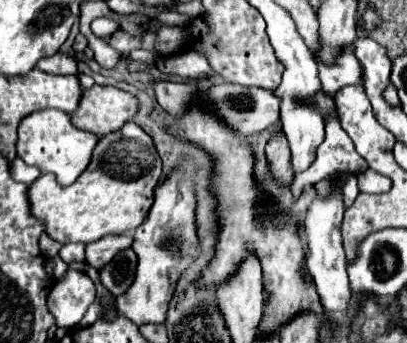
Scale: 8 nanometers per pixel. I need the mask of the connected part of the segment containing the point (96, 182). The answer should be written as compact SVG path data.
M128 121L118 133L100 137L88 169L72 185L62 187L52 173L40 175L28 189L30 213L44 225L48 237L62 245L88 245L106 235L132 233L152 207L160 167L162 163L152 139L136 123Z

